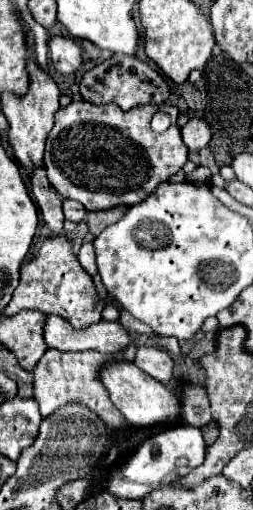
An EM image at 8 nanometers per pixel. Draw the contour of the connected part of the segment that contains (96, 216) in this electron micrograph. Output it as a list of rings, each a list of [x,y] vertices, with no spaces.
[[[119,205],[119,207],[113,207],[113,209],[107,209],[107,211],[95,211],[95,213],[87,213],[87,227],[89,227],[89,233],[93,237],[97,237],[107,225],[119,221],[123,215],[125,215],[127,207],[125,205]]]

